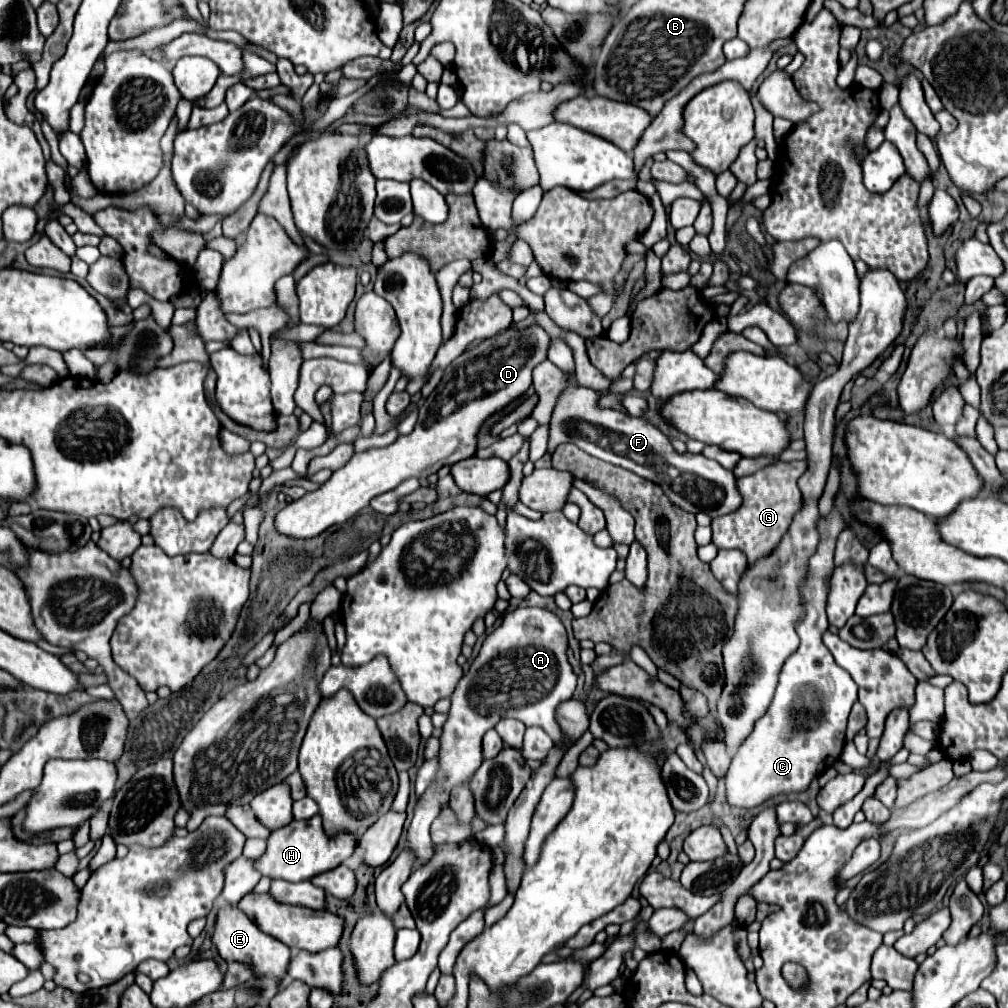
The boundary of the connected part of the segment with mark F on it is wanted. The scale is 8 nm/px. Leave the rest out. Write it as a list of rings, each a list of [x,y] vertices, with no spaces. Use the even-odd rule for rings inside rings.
[[[551,337],[547,359],[553,361],[563,373],[567,373],[565,389],[559,393],[553,415],[549,419],[549,453],[553,453],[555,447],[561,443],[573,443],[591,457],[619,465],[623,469],[631,469],[633,473],[655,481],[663,487],[673,503],[691,513],[705,511],[707,515],[725,515],[739,509],[741,495],[735,487],[735,475],[729,469],[721,467],[713,459],[707,459],[701,453],[695,455],[689,451],[675,451],[671,441],[645,419],[635,419],[621,411],[599,407],[602,394],[597,389],[583,387],[575,381],[573,349],[563,339]]]

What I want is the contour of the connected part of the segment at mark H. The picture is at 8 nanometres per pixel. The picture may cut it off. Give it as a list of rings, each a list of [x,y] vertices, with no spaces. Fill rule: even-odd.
[[[315,815],[307,821],[291,821],[289,825],[273,831],[267,839],[267,849],[265,853],[255,859],[255,871],[259,871],[265,877],[271,879],[285,879],[285,881],[305,881],[311,879],[319,873],[331,871],[339,867],[347,857],[353,855],[357,845],[357,837],[349,833],[341,833],[339,837],[331,839],[325,835],[321,817]]]

